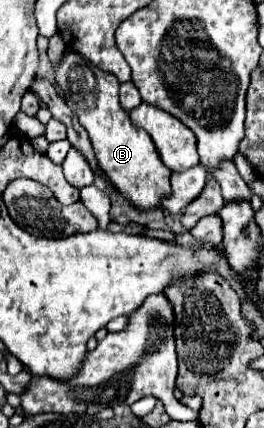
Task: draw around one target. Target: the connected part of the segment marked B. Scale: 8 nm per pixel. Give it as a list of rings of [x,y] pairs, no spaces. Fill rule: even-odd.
[[[67,51],[63,63],[55,69],[55,79],[67,105],[77,113],[79,123],[91,139],[99,169],[107,175],[117,193],[141,211],[161,207],[161,201],[169,197],[171,171],[159,159],[147,131],[137,129],[127,111],[121,109],[117,77],[89,65],[89,61],[85,61],[79,53]]]

